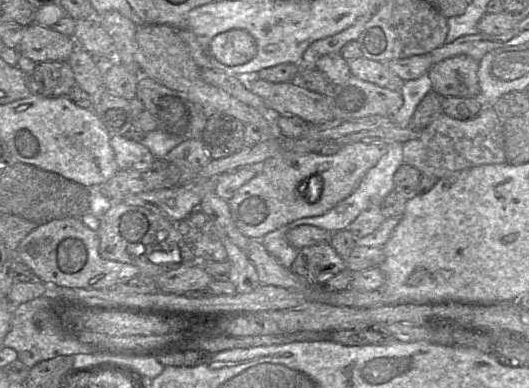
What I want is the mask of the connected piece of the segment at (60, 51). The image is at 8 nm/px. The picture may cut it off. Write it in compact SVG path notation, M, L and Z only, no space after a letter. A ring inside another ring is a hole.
M32 23L25 27L18 51L20 55L36 63L67 61L76 46L73 37L57 32L51 27Z

